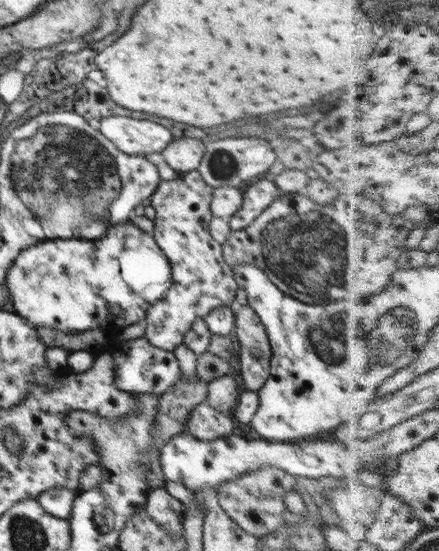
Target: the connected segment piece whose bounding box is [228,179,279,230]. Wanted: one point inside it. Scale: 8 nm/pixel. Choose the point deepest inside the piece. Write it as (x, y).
(257, 197)

